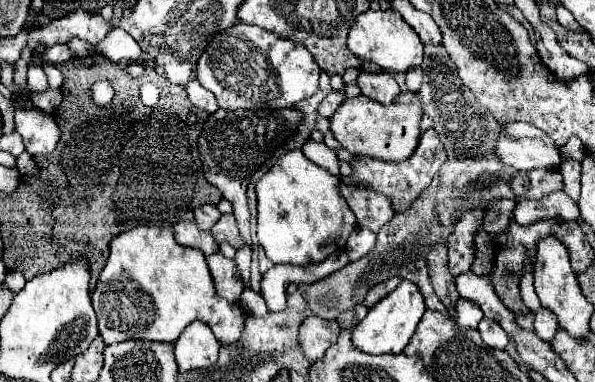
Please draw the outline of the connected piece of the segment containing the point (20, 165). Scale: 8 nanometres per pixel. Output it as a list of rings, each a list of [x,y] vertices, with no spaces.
[[[23,153],[23,155],[17,157],[17,169],[21,173],[31,173],[31,175],[39,173],[39,167],[35,165],[35,161],[33,161],[33,157],[29,153]]]

